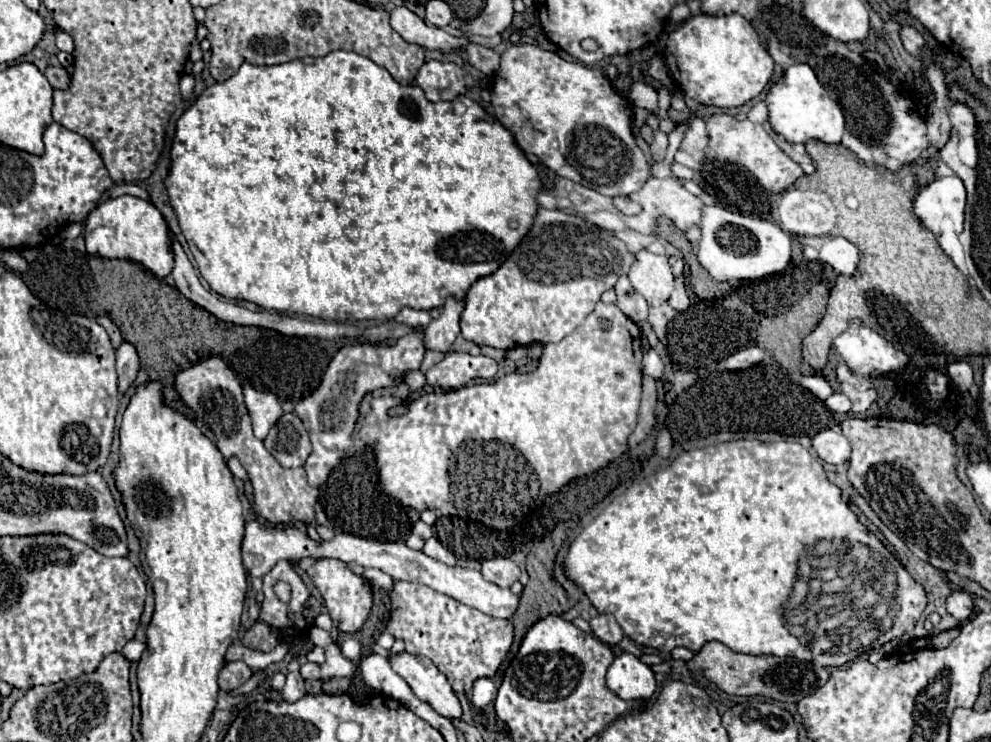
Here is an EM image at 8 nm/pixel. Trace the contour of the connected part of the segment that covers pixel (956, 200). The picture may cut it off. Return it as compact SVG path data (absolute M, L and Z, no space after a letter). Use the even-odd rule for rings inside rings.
M956 175L934 179L912 199L914 215L934 235L940 235L948 229L960 233L964 225L964 205L966 189Z

